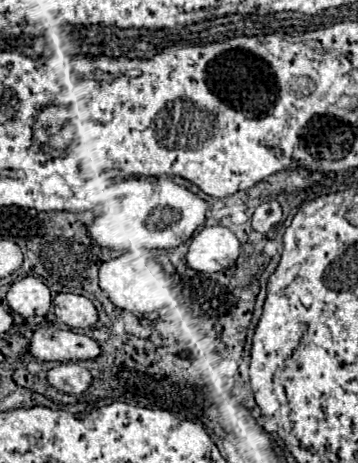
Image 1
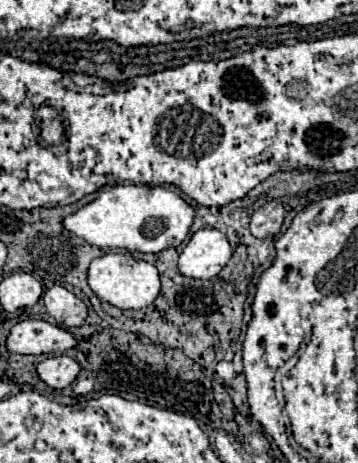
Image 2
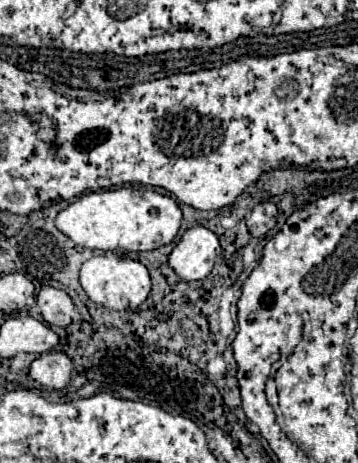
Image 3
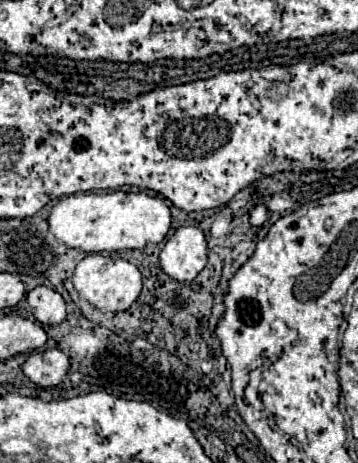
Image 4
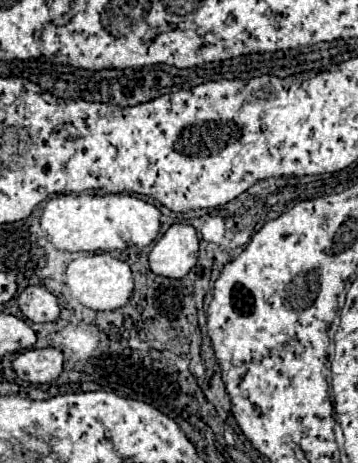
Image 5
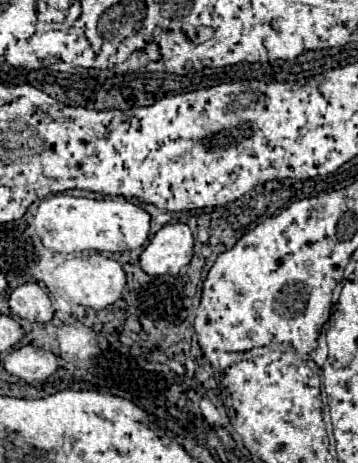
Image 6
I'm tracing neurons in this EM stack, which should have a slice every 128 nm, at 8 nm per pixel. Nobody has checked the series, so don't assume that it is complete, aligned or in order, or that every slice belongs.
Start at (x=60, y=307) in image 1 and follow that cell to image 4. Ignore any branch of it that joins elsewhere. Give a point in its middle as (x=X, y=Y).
(x=48, y=307)

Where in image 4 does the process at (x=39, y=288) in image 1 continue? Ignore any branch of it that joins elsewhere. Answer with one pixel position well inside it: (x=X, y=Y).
(x=3, y=291)

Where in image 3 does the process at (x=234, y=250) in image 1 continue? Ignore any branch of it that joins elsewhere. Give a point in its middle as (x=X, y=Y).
(x=194, y=258)

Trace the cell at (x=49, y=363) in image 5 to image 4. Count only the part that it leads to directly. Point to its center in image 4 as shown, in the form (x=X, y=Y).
(x=48, y=368)

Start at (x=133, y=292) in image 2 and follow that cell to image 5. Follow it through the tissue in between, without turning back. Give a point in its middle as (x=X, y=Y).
(x=102, y=283)

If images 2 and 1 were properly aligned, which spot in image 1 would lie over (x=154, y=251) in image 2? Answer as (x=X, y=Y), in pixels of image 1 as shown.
(x=150, y=247)

